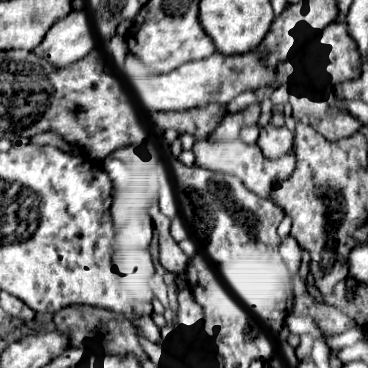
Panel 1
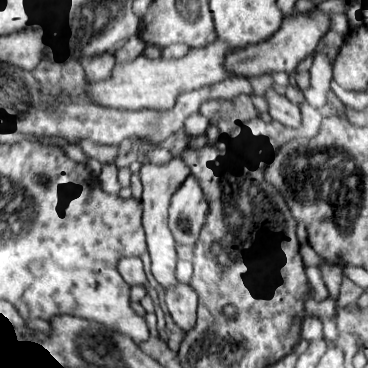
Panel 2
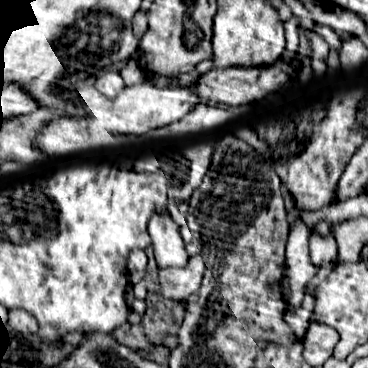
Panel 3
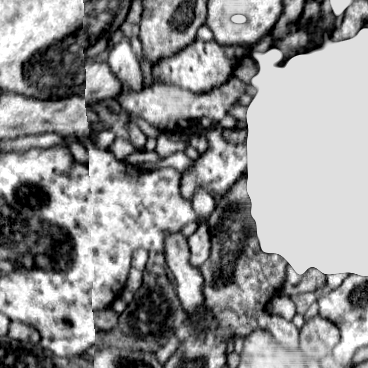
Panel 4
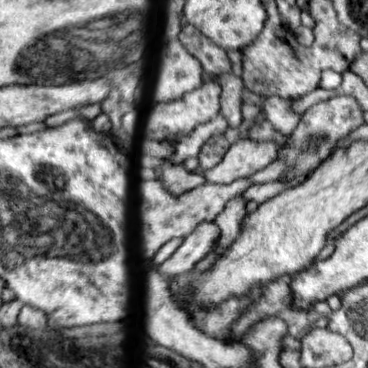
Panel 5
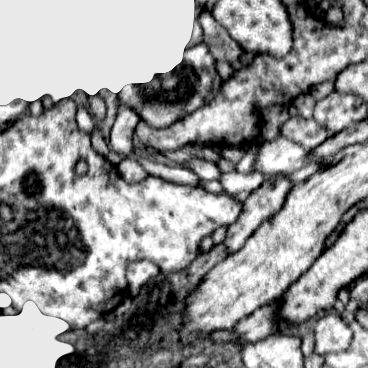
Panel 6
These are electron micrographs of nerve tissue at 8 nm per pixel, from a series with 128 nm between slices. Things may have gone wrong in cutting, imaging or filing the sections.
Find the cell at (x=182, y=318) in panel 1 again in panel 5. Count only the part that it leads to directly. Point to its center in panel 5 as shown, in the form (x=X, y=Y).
(x=193, y=248)

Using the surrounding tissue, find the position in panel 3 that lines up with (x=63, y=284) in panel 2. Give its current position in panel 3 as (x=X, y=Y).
(x=69, y=282)

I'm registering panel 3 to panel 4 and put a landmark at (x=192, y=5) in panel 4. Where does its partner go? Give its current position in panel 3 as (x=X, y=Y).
(x=196, y=28)

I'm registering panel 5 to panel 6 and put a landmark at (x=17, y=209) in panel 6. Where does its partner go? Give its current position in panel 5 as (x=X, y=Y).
(x=44, y=200)

